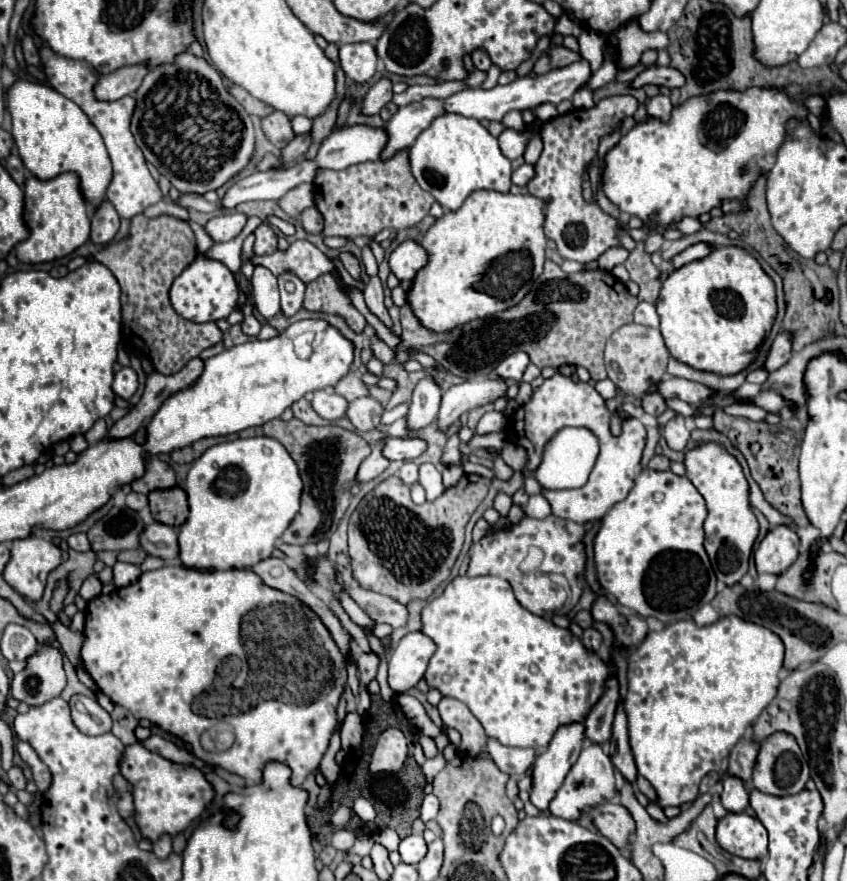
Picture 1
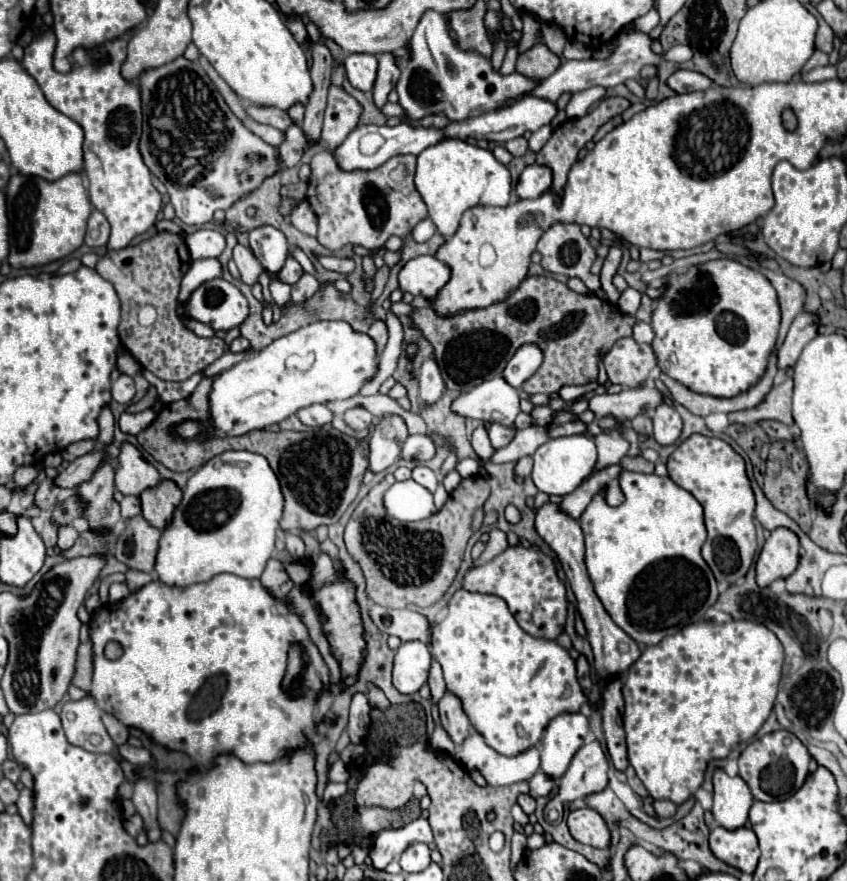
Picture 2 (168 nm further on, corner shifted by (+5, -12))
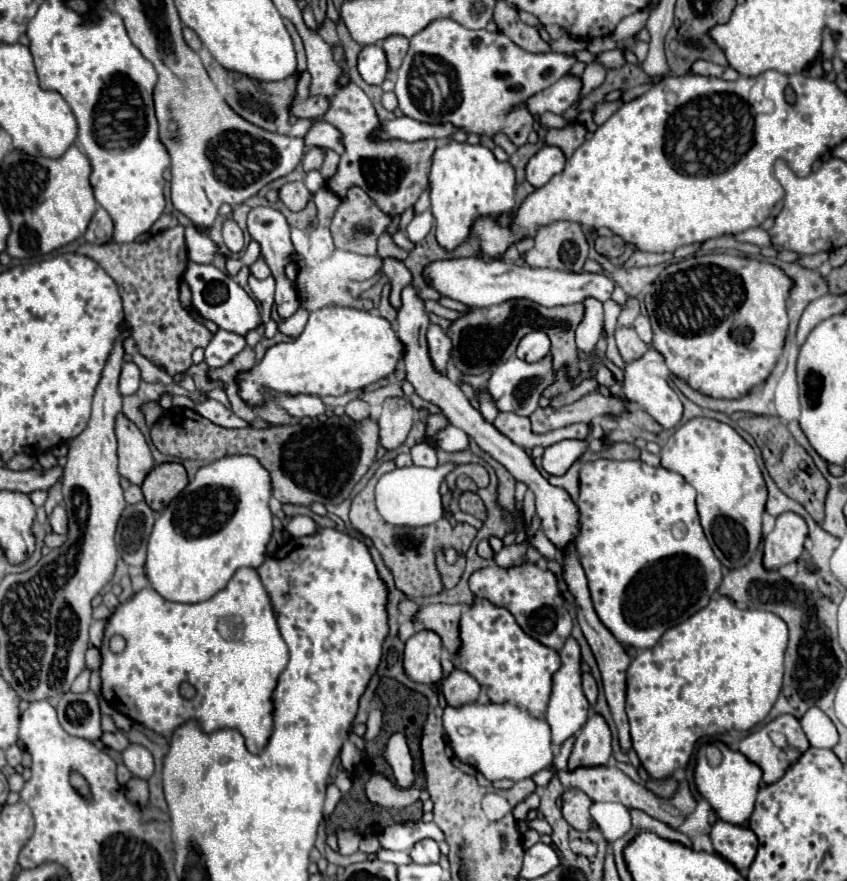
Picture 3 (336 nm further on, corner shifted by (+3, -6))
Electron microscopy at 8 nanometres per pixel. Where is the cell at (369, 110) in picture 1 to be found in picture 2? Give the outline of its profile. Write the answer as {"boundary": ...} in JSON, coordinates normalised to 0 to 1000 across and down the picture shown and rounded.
{"boundary":[[[449,61],[446,73],[449,75],[446,75],[446,89],[444,89],[444,95],[442,95],[442,116],[444,116],[446,123],[451,123],[456,111],[458,111],[458,104],[470,93],[472,77],[465,68],[465,61]]]}

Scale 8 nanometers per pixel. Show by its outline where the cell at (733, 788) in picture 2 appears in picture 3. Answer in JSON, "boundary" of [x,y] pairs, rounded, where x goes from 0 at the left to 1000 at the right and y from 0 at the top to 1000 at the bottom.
{"boundary":[[[848,842],[848,849],[850,849],[855,860],[852,860],[852,867],[845,869],[845,872],[841,872],[834,865],[831,847],[824,851],[824,860],[822,860],[822,892],[824,892],[824,899],[838,910],[838,915],[843,917],[843,922],[848,924],[850,931],[862,933],[862,935],[881,935],[883,928],[890,922],[893,901],[895,901],[897,890],[900,890],[900,876],[893,867],[883,865],[874,854],[862,851],[852,842]]]}

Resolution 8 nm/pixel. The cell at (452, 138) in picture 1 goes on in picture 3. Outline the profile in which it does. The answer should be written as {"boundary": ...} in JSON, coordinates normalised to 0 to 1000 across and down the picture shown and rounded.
{"boundary":[[[531,159],[517,166],[508,188],[508,227],[515,250],[515,272],[522,281],[534,284],[553,270],[557,250],[569,243],[595,247],[607,236],[607,191],[602,184],[590,184],[569,163],[550,163]]]}

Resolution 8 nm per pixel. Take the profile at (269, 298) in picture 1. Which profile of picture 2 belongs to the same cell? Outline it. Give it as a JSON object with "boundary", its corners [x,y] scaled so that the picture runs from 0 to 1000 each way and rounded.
{"boundary":[[[279,277],[276,284],[274,284],[274,295],[279,297],[286,318],[298,325],[298,322],[305,318],[307,309],[309,309],[309,302],[307,302],[307,297],[302,295],[302,291],[300,291],[293,281],[288,281],[286,277]]]}

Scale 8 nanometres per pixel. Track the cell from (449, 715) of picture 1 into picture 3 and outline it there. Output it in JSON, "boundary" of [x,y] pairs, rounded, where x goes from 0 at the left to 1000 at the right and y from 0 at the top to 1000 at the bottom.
{"boundary":[[[536,760],[522,776],[522,788],[527,799],[543,804],[543,799],[560,799],[567,792],[567,776],[545,760]]]}

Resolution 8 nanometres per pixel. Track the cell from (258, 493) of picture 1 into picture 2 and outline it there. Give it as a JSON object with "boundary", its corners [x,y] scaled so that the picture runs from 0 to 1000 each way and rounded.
{"boundary":[[[274,511],[253,518],[246,527],[241,527],[236,533],[231,533],[222,552],[217,556],[217,565],[205,579],[203,593],[194,599],[189,611],[189,622],[184,629],[182,647],[191,663],[208,665],[208,667],[222,667],[234,661],[246,661],[255,652],[274,649],[286,656],[307,656],[307,652],[314,645],[314,638],[323,629],[323,613],[328,593],[333,586],[333,556],[326,538],[319,533],[319,527],[307,515],[298,515],[290,511]]]}

